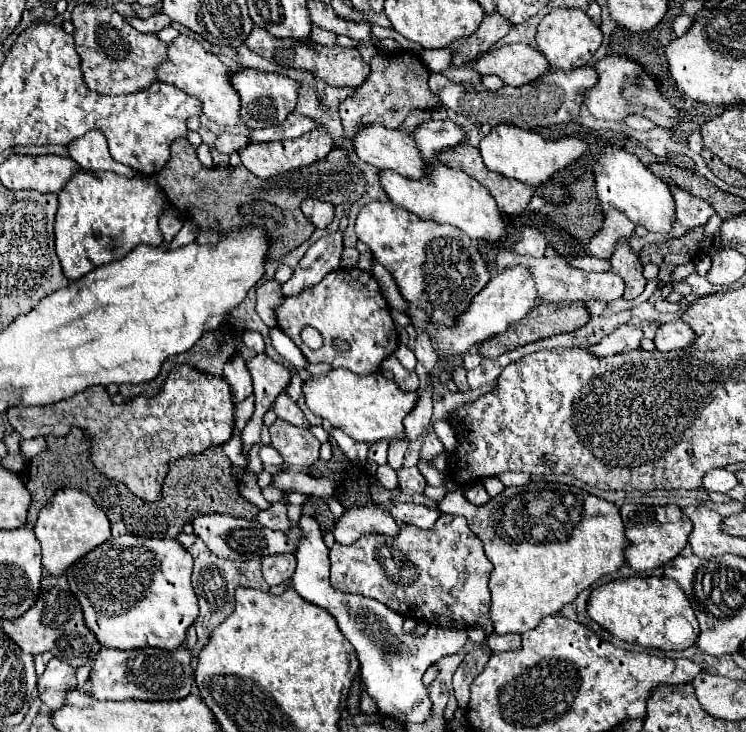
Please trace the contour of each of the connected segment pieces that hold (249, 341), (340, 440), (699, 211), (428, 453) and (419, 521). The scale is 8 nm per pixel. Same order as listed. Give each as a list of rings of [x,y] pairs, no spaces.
[[[245,330],[243,332],[243,344],[255,352],[263,352],[265,348],[265,342],[263,342],[263,336],[259,332],[253,332],[253,330]]]
[[[332,428],[329,435],[337,442],[344,454],[353,462],[365,464],[370,444],[357,442],[338,428]]]
[[[671,186],[671,196],[675,200],[675,220],[687,230],[695,226],[705,226],[707,220],[715,214],[711,204],[691,196],[687,190],[679,186]]]
[[[429,432],[429,434],[425,436],[425,440],[423,440],[421,458],[423,458],[423,460],[431,460],[431,458],[435,458],[435,456],[437,456],[437,454],[441,454],[441,452],[445,452],[443,444],[441,444],[441,442],[439,442],[439,438],[435,436],[435,432]]]
[[[413,502],[395,504],[391,508],[391,514],[397,522],[413,524],[413,526],[419,526],[419,528],[431,528],[435,524],[435,520],[439,518],[437,508],[427,508],[423,504],[413,504]]]

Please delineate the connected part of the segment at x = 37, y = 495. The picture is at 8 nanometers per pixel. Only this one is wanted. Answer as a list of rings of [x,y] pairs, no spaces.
[[[73,426],[71,432],[63,438],[47,436],[47,450],[27,464],[25,488],[31,494],[27,526],[35,526],[39,510],[47,504],[55,490],[65,486],[73,486],[75,490],[81,490],[93,498],[93,502],[107,514],[115,538],[121,534],[133,534],[141,538],[177,538],[183,526],[193,520],[193,516],[203,514],[227,514],[247,520],[255,518],[259,508],[239,496],[237,482],[231,478],[229,468],[231,460],[225,456],[221,446],[211,446],[201,454],[171,460],[167,476],[163,480],[161,500],[147,502],[137,498],[123,482],[107,478],[93,466],[91,442],[81,428]]]

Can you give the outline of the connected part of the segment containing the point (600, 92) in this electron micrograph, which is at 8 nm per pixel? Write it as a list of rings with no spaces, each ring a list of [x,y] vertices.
[[[607,56],[597,60],[593,68],[599,76],[599,82],[587,92],[583,92],[583,100],[587,110],[595,118],[601,118],[607,122],[623,122],[625,116],[629,114],[641,114],[663,130],[675,130],[679,126],[681,112],[667,102],[667,98],[659,92],[655,80],[637,62],[625,56]]]

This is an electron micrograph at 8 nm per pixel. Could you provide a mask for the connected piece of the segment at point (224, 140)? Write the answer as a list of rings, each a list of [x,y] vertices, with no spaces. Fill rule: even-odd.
[[[221,134],[215,142],[215,148],[225,154],[241,152],[245,146],[247,146],[247,140],[245,140],[245,136],[239,136],[239,134]]]

